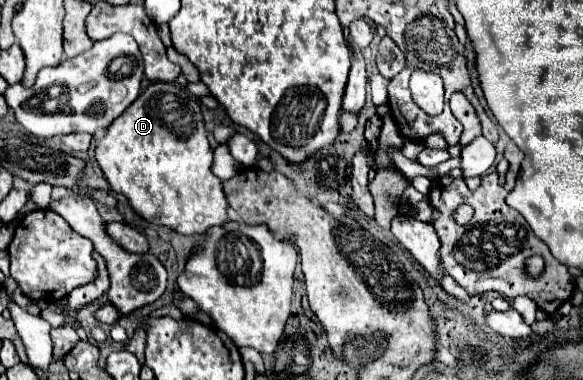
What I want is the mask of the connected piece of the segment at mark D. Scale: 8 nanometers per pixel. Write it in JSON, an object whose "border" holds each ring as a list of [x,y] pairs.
{"border":[[[152,82],[106,130],[96,146],[96,160],[114,192],[124,194],[130,206],[148,222],[168,226],[180,234],[204,234],[210,226],[228,220],[228,202],[222,192],[222,180],[210,172],[212,150],[206,138],[200,104],[172,82]]]}

